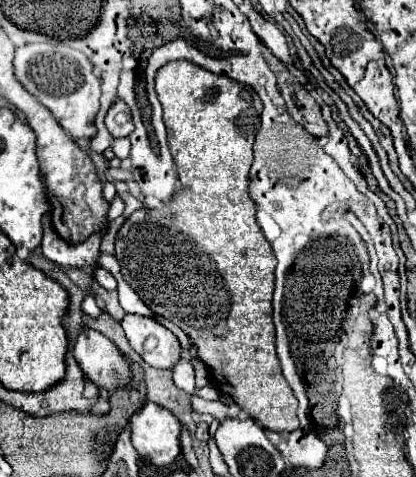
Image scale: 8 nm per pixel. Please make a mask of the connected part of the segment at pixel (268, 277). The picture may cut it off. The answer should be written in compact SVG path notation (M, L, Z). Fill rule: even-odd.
M171 61L165 67L161 67L157 71L157 79L155 79L155 89L159 95L159 101L163 105L163 119L167 125L167 137L169 137L169 151L175 159L177 171L179 171L179 179L181 179L181 191L175 193L175 197L167 203L167 215L161 217L161 209L159 211L147 211L141 209L135 217L135 221L125 221L123 227L117 233L117 241L115 241L115 257L121 265L121 275L123 279L129 283L129 287L139 295L139 299L157 315L173 321L177 327L183 329L183 333L191 339L191 343L197 349L199 359L207 365L209 369L209 377L211 377L211 385L223 393L229 395L251 419L255 419L257 423L261 423L265 429L269 431L295 431L299 427L299 419L297 419L297 399L291 391L291 387L285 383L285 377L281 373L281 365L275 353L275 327L271 321L271 297L273 297L273 281L275 281L275 265L277 259L273 255L273 249L269 245L269 241L265 239L261 227L257 225L255 219L255 203L247 193L247 185L249 185L249 169L253 163L253 141L255 135L259 131L259 117L261 117L261 109L263 103L259 99L259 95L251 89L247 89L245 85L229 79L229 77L217 77L213 73L201 71L199 65L189 63L189 61Z

